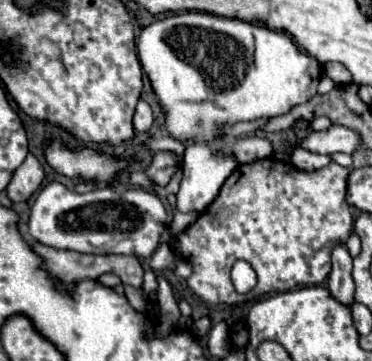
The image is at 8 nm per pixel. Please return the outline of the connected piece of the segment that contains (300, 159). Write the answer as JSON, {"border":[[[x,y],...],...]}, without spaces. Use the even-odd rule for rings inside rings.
{"border":[[[296,149],[290,157],[292,165],[296,169],[302,169],[302,171],[316,171],[316,169],[322,169],[324,165],[330,163],[330,157],[328,155],[316,155],[316,153],[308,153],[304,149]]]}

